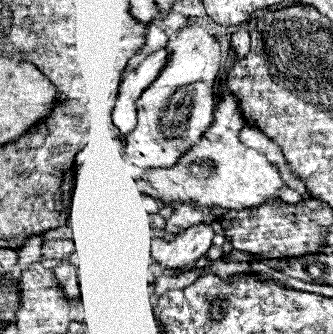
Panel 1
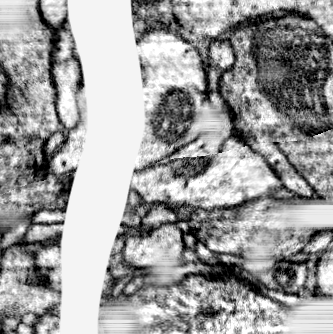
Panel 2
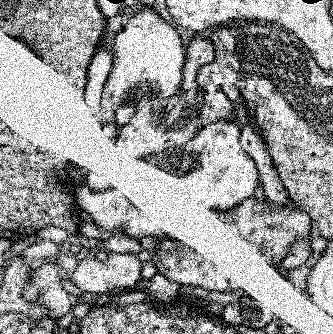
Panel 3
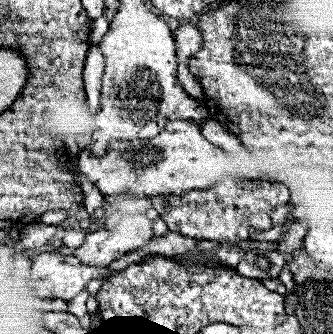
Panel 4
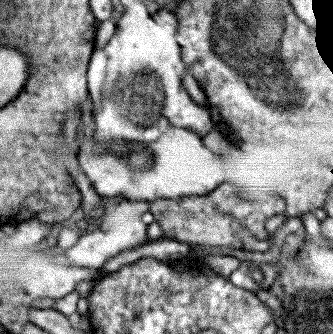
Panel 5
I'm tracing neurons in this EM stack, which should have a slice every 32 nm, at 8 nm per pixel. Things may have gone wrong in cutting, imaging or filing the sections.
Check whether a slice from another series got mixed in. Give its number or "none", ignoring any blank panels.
none

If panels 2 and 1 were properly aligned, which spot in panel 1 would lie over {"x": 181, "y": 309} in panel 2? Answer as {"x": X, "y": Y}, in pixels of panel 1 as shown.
{"x": 191, "y": 310}

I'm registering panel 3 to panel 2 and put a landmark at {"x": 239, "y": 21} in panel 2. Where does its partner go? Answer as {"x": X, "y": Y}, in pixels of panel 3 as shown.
{"x": 223, "y": 20}

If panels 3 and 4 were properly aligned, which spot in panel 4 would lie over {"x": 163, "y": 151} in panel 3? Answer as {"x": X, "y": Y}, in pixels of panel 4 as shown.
{"x": 135, "y": 142}

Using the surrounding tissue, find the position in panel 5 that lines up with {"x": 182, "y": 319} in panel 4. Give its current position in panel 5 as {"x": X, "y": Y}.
{"x": 172, "y": 325}

